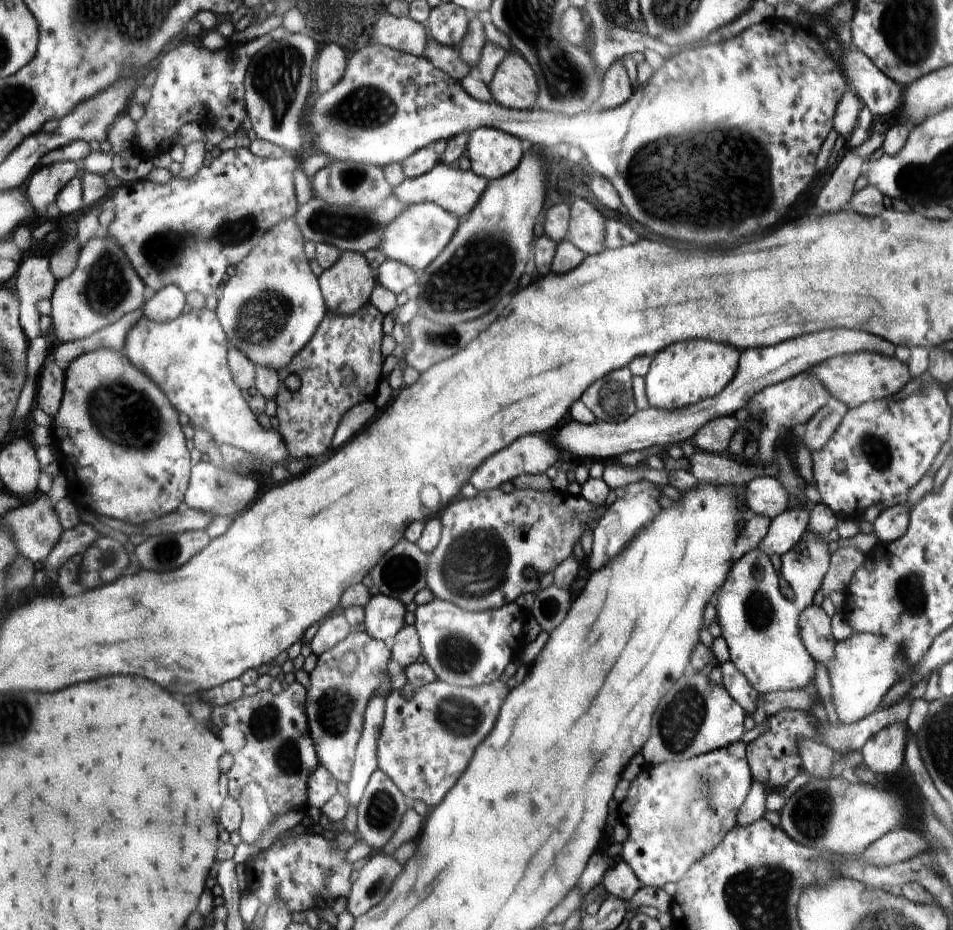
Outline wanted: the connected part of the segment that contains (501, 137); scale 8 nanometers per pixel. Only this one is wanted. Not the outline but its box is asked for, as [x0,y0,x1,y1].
[469,128,527,182]

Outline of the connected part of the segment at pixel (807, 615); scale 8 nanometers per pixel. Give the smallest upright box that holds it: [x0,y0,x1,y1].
[799,606,837,666]

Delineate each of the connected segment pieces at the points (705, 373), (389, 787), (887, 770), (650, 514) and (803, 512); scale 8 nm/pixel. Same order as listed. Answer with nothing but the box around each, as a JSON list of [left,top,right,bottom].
[[643,340,737,412],[357,768,411,850],[859,724,909,776],[587,480,661,570],[757,508,809,556]]

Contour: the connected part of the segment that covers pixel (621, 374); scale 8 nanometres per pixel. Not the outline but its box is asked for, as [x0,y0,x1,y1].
[581,368,635,424]

